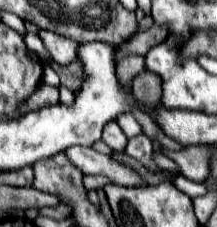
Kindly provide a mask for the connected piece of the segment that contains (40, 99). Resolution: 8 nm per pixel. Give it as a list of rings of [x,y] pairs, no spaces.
[[[40,85],[32,95],[30,99],[22,105],[24,111],[30,111],[30,109],[38,109],[42,105],[52,105],[52,103],[58,103],[58,87],[50,87],[50,85]]]

